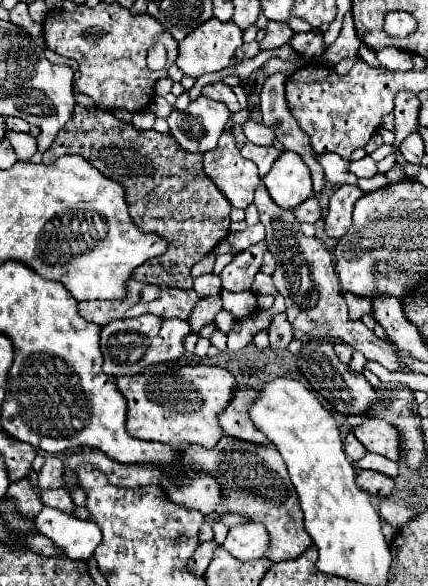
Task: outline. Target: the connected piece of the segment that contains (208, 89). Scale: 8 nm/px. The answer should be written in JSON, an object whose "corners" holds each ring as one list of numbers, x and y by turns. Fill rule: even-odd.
{"corners":[[214,82,214,84,208,84,202,88,202,94,212,98,212,100,218,100,218,102,224,102,232,112,238,112,240,106,238,106,238,100,236,100,236,94,232,92,232,88,224,82]]}

